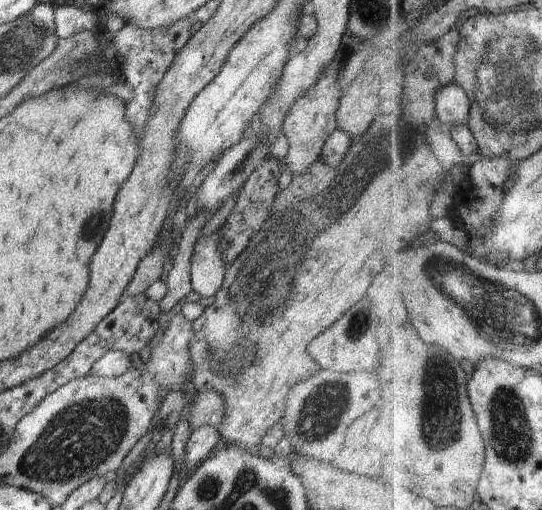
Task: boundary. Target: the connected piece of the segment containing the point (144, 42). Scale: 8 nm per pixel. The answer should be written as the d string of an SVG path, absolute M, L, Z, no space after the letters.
M185 17L177 22L173 22L167 28L139 28L139 26L123 26L116 32L114 46L119 56L125 60L125 80L133 88L133 99L125 105L127 120L133 124L135 136L144 135L147 120L149 120L149 110L153 106L153 98L157 92L157 86L165 76L167 69L173 64L173 59L177 53L187 44L191 38L191 26L193 18Z

